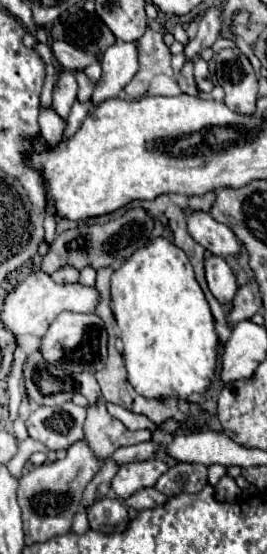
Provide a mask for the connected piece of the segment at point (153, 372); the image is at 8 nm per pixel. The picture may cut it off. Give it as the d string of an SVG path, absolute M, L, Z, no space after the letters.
M155 239L135 251L123 267L111 277L111 309L121 329L123 359L133 389L147 399L185 399L193 393L205 393L215 379L217 371L217 345L219 337L209 303L195 281L193 267L173 243Z

